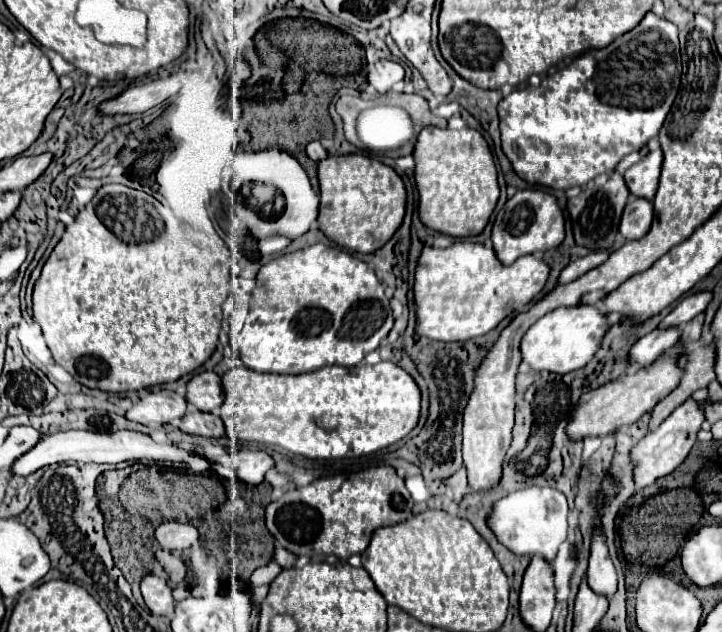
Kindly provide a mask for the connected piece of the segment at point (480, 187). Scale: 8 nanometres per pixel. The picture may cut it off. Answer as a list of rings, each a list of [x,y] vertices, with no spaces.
[[[429,126],[419,132],[413,156],[421,222],[453,238],[481,234],[499,200],[497,168],[487,140],[473,128],[441,130]]]

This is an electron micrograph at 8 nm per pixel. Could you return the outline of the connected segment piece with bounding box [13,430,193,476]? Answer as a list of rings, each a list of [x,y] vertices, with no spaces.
[[[67,430],[67,432],[57,432],[53,436],[45,436],[33,450],[23,454],[15,464],[13,472],[19,476],[27,476],[43,466],[57,464],[57,462],[109,462],[117,464],[123,460],[141,460],[141,458],[151,458],[151,460],[171,460],[171,462],[187,462],[193,454],[175,446],[175,444],[157,444],[153,442],[147,434],[141,432],[129,432],[121,430],[115,434],[99,434],[91,430]]]

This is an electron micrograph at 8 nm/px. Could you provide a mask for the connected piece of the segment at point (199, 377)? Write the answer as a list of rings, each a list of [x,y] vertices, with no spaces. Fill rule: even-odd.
[[[205,370],[195,374],[187,382],[187,402],[191,402],[201,412],[219,412],[225,394],[221,386],[221,376],[213,370]]]

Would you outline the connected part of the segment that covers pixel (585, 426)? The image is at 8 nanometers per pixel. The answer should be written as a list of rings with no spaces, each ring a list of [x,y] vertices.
[[[679,340],[673,348],[665,352],[665,356],[661,356],[651,366],[637,370],[637,374],[631,372],[625,376],[619,376],[617,380],[611,380],[609,384],[583,394],[579,404],[573,410],[571,422],[567,426],[567,436],[571,440],[583,440],[585,436],[603,436],[615,428],[633,424],[645,412],[653,410],[655,404],[659,404],[659,400],[665,398],[671,390],[675,390],[677,384],[681,382],[681,374],[685,370],[685,366],[679,362],[681,352],[683,352],[683,342]]]

